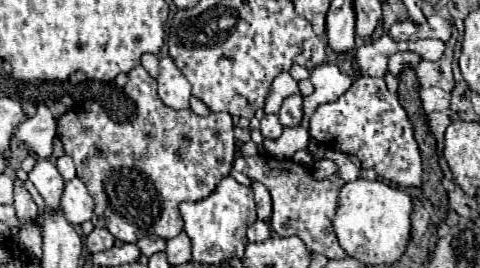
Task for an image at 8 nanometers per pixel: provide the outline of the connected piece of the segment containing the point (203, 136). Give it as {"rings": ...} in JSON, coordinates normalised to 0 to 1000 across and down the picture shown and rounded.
{"rings":[[[298,246],[269,269],[260,351],[277,381],[277,410],[260,410],[252,440],[231,440],[202,381],[185,373],[165,410],[144,410],[119,440],[119,507],[131,530],[160,627],[160,664],[181,694],[198,746],[198,799],[190,813],[198,851],[227,858],[252,903],[285,903],[298,881],[327,873],[344,896],[381,866],[381,813],[373,761],[381,746],[423,746],[456,694],[465,657],[481,649],[490,590],[485,448],[473,418],[410,433],[390,410],[356,410],[327,358],[327,306]]]}

